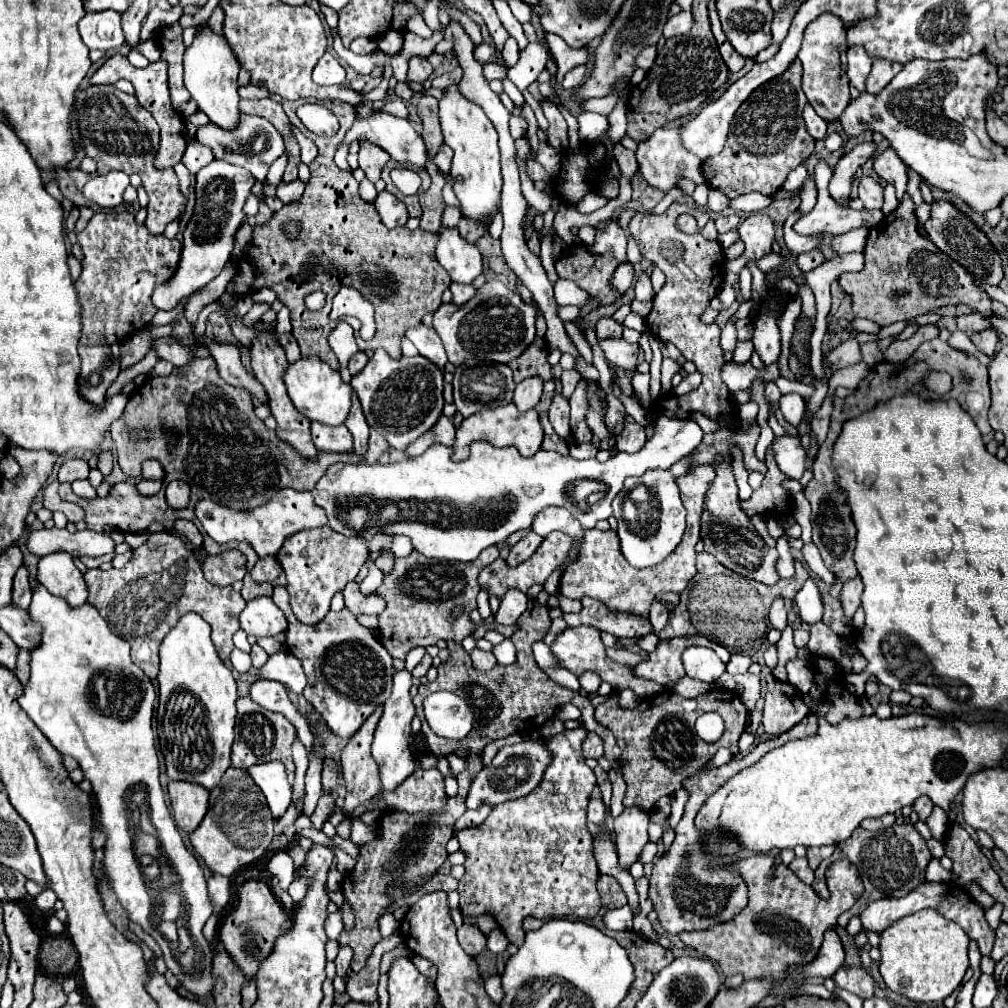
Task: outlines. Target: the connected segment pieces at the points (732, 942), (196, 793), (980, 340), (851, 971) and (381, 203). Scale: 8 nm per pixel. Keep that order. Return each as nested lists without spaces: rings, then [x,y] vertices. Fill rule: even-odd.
[[[748,856],[748,858],[742,858],[736,866],[734,866],[742,878],[746,880],[746,886],[748,886],[748,892],[750,892],[750,902],[748,906],[740,912],[740,916],[736,916],[734,920],[728,920],[724,924],[718,924],[718,926],[712,926],[708,930],[700,930],[700,932],[684,932],[680,934],[680,940],[686,944],[686,946],[692,946],[696,948],[702,956],[706,958],[712,958],[720,970],[726,974],[726,976],[734,976],[734,974],[742,974],[744,980],[752,980],[752,978],[774,978],[774,990],[772,994],[774,996],[780,996],[780,994],[788,994],[792,986],[798,986],[798,984],[790,984],[790,982],[784,982],[784,970],[790,966],[790,964],[806,964],[810,960],[814,960],[814,956],[818,954],[818,948],[822,944],[822,936],[826,930],[834,928],[836,926],[836,920],[842,912],[850,910],[854,906],[854,902],[862,896],[862,878],[856,870],[856,866],[848,860],[836,860],[828,866],[825,877],[828,890],[832,892],[828,900],[822,900],[814,890],[812,886],[800,882],[788,866],[784,864],[778,864],[774,862],[774,858],[770,856]]]
[[[170,782],[168,794],[170,794],[170,800],[172,800],[174,822],[182,830],[194,832],[194,828],[202,822],[202,818],[208,812],[210,792],[204,790],[204,786],[200,786],[200,784]]]
[[[988,328],[988,330],[972,336],[972,344],[974,344],[982,354],[986,354],[988,358],[994,356],[994,352],[996,352],[996,342],[998,342],[998,336],[996,336],[996,332],[994,332],[992,328]]]
[[[842,966],[834,974],[834,982],[840,988],[844,988],[844,990],[860,996],[860,998],[872,998],[874,996],[874,980],[862,966]]]
[[[380,192],[376,202],[374,202],[382,222],[386,224],[386,228],[396,228],[396,226],[404,226],[408,220],[408,210],[406,204],[402,200],[398,200],[396,196],[392,196],[390,192]]]

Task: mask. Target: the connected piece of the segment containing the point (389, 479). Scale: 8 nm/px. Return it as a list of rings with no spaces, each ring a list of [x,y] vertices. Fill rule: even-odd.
[[[662,418],[656,420],[656,428],[654,428],[654,436],[644,444],[642,450],[628,454],[628,452],[618,452],[614,458],[606,460],[606,462],[598,462],[596,458],[592,460],[574,460],[570,456],[560,456],[558,452],[546,452],[540,450],[536,452],[536,456],[524,458],[520,456],[520,452],[514,446],[506,446],[506,448],[498,448],[492,446],[486,440],[476,440],[470,444],[470,456],[456,462],[452,460],[454,448],[442,446],[442,444],[432,444],[424,454],[420,456],[412,456],[406,458],[402,462],[390,462],[390,464],[332,464],[324,476],[316,482],[314,488],[314,502],[326,510],[328,514],[328,524],[332,530],[346,534],[346,536],[376,536],[376,532],[388,532],[390,536],[402,534],[408,536],[412,540],[412,546],[416,552],[428,556],[428,558],[438,558],[438,560],[460,560],[460,562],[472,562],[478,558],[478,554],[494,544],[504,542],[510,534],[518,532],[518,530],[526,530],[532,526],[534,516],[546,508],[546,506],[564,506],[568,508],[576,520],[580,520],[586,530],[594,528],[596,522],[600,520],[608,520],[612,516],[612,500],[614,496],[622,490],[624,480],[628,476],[640,476],[646,470],[652,468],[670,468],[672,464],[676,464],[682,456],[690,454],[702,440],[704,432],[702,428],[694,422],[694,420],[672,420],[672,418]],[[582,478],[590,478],[592,482],[600,482],[600,490],[592,492],[588,496],[576,496],[576,486]],[[492,502],[508,502],[508,512],[506,516],[496,524],[492,520],[488,520],[488,524],[494,524],[494,530],[488,530],[484,524],[476,524],[476,520],[484,520],[486,516],[482,516],[482,512],[478,508],[484,508],[486,504]],[[444,504],[452,504],[454,508],[460,510],[458,518],[460,518],[460,530],[448,530],[444,528],[444,524],[450,520],[444,516],[442,506]],[[396,508],[394,512],[398,514],[396,522],[392,524],[382,524],[380,514]]]

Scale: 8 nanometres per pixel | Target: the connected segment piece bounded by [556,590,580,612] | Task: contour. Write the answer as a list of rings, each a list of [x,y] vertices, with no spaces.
[[[556,590],[556,598],[560,602],[562,612],[580,612],[580,600],[570,600],[564,594],[560,594],[560,590]]]

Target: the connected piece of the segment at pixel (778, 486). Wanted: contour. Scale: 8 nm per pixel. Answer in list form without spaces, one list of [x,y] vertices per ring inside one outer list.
[[[768,450],[766,456],[768,472],[762,480],[762,486],[752,492],[752,498],[748,502],[742,502],[742,508],[748,512],[748,516],[754,514],[788,514],[790,512],[790,496],[782,490],[782,480],[786,478],[772,460],[772,452]]]

